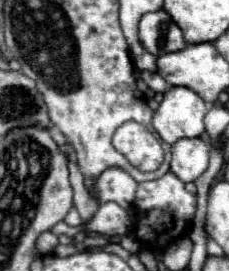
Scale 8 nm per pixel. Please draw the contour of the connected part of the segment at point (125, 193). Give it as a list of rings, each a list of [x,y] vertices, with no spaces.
[[[107,168],[101,176],[95,178],[93,190],[99,202],[117,202],[123,208],[131,208],[135,200],[137,182],[123,168]]]

